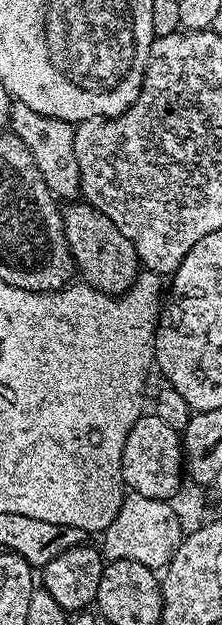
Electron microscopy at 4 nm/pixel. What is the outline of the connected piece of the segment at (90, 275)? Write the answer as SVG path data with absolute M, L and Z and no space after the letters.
M72 200L63 207L64 231L66 232L66 244L72 253L72 259L76 265L76 274L87 285L93 286L104 294L119 296L126 293L136 282L136 275L141 273L142 267L138 252L134 252L134 244L118 232L114 220L98 208L94 208L83 200Z

